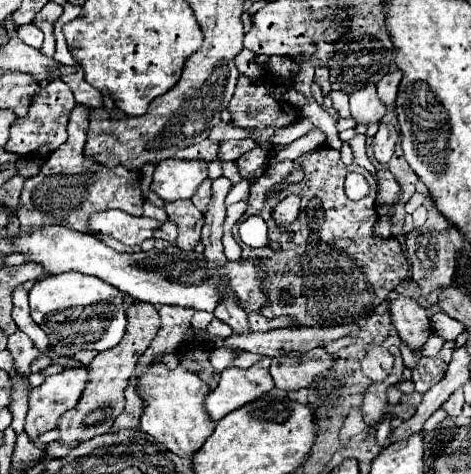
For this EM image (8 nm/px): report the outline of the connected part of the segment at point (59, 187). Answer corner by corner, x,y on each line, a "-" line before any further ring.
84,104
74,106
68,120
68,140
48,156
48,160
40,166
38,176
26,180
20,196
20,208
16,214
22,232
40,230
52,224
66,226
70,230
88,232
86,226
88,216
96,210
108,210
108,208
118,208
132,216
142,216
144,198
140,194
140,172
128,170
126,166
108,168
104,164
98,164
94,156
84,154
86,132
92,114
90,110
92,108

